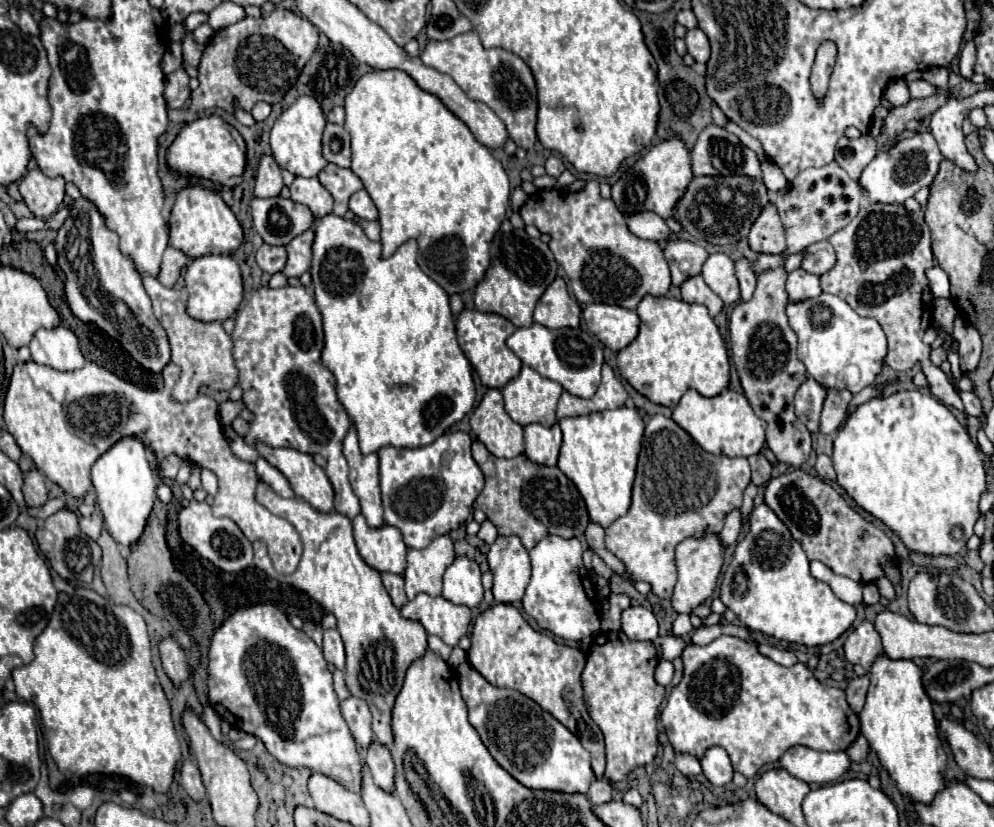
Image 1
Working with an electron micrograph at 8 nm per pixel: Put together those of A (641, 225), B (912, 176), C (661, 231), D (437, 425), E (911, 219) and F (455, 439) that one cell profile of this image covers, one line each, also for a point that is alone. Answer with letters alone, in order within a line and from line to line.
A C
B
D
E
F

